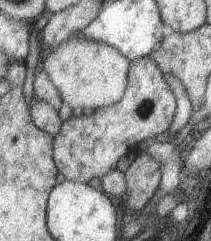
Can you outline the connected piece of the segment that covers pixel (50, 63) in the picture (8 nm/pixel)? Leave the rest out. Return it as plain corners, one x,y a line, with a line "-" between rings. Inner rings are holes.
80,33
62,43
58,49
43,55
43,67
71,108
102,109
117,104
126,93
131,59
108,43
84,39

